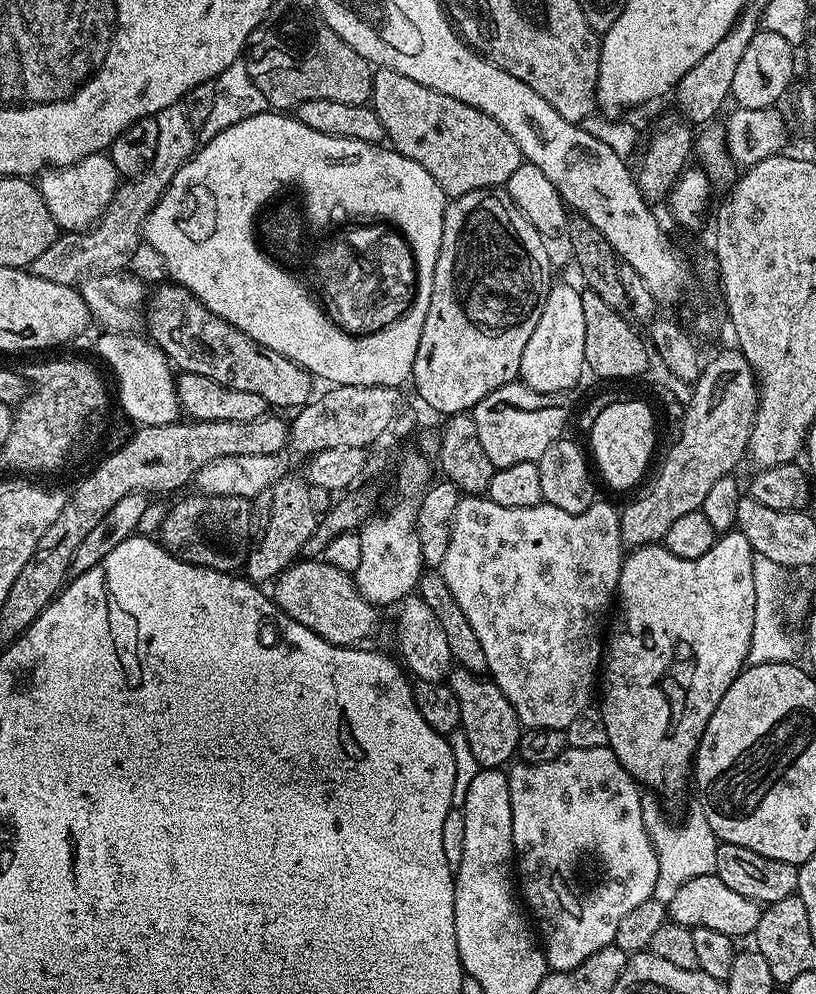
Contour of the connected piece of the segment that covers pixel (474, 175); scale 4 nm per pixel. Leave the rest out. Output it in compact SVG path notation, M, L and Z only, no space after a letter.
M381 68L373 75L370 107L382 122L387 143L406 158L418 162L442 186L445 197L455 198L474 190L507 185L522 162L514 138L494 118L388 68Z

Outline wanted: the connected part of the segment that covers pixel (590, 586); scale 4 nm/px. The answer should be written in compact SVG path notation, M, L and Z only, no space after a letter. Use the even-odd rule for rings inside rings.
M465 495L458 502L458 510L454 510L454 518L450 528L450 546L446 546L446 558L438 569L444 576L446 586L450 586L450 594L454 594L454 602L462 606L462 614L470 622L474 634L478 634L478 643L486 654L487 675L506 694L510 706L518 714L524 728L559 728L570 726L571 720L589 707L594 700L594 689L598 684L598 673L602 668L602 636L600 627L608 616L608 607L613 607L614 597L620 586L620 566L626 555L625 545L620 543L620 512L612 504L594 502L582 514L566 514L566 510L558 510L553 504L539 503L533 508L511 508L498 506L498 502L484 496Z

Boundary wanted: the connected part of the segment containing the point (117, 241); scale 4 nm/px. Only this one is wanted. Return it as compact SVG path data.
M180 104L166 106L166 110L156 113L158 122L158 146L154 158L135 178L125 179L116 187L114 198L104 215L83 232L64 232L57 235L53 244L46 246L38 258L30 265L33 276L44 278L46 282L79 285L93 277L104 276L108 272L122 272L129 266L136 247L142 244L142 229L145 218L152 213L162 194L170 186L174 174L198 151L198 132L192 127L186 110Z

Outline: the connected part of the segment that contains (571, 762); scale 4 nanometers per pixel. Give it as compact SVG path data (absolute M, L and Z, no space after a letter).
M567 747L564 749L564 753L558 758L554 758L554 762L542 762L541 764L516 762L507 769L507 773L510 786L510 815L514 820L514 850L516 851L514 868L518 873L518 888L522 893L523 903L538 929L538 936L542 941L544 957L548 959L549 969L553 972L569 972L582 962L586 962L586 958L590 958L592 954L598 954L598 950L613 943L622 918L626 918L626 914L630 914L630 910L634 910L634 906L639 906L641 902L652 899L654 882L658 882L660 871L658 870L658 854L654 850L646 826L642 822L642 802L640 801L642 792L609 747L595 748L594 750L578 750Z

